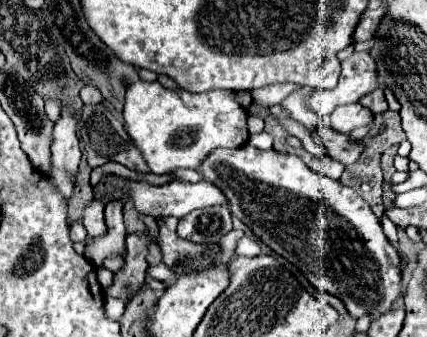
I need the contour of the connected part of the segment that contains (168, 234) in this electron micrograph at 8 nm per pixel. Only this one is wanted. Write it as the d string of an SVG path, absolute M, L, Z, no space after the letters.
M168 216L160 218L160 236L158 246L162 252L162 262L176 274L194 274L208 270L212 266L228 266L236 256L236 244L242 238L242 230L232 230L224 236L220 244L202 244L188 246L188 240L176 234L178 220Z

